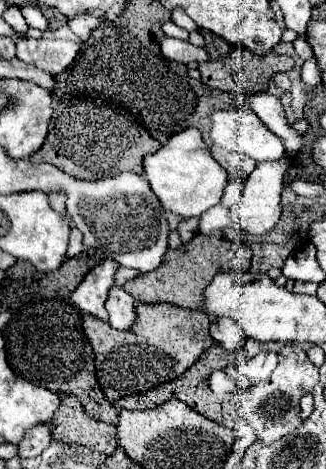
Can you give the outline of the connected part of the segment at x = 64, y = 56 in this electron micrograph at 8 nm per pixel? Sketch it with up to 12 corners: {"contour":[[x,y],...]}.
{"contour":[[21,39],[23,63],[61,73],[79,45],[61,39]]}

